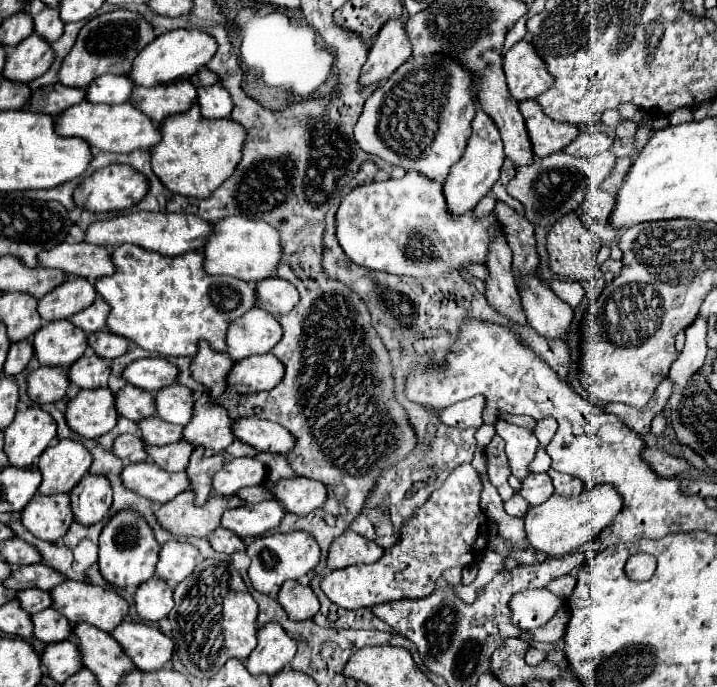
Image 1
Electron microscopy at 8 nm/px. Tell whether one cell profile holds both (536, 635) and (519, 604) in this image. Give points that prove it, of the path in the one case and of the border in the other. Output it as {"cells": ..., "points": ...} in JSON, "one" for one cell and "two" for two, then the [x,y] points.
{"cells":"two","points":[[528,631],[545,626],[551,620],[551,617],[553,617],[553,615],[555,615],[555,613],[557,613],[557,611],[565,603]]}

